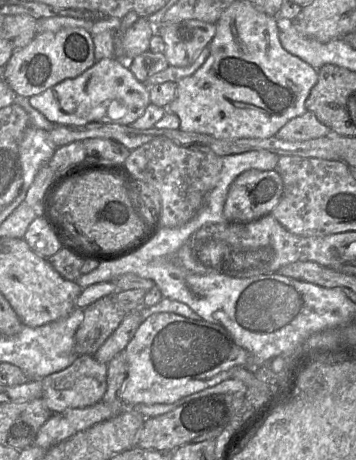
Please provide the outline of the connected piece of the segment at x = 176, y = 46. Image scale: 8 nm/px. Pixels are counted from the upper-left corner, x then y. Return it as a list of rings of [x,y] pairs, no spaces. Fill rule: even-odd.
[[[195,19],[154,26],[165,43],[164,55],[171,66],[190,66],[207,47],[216,32],[216,25]]]

